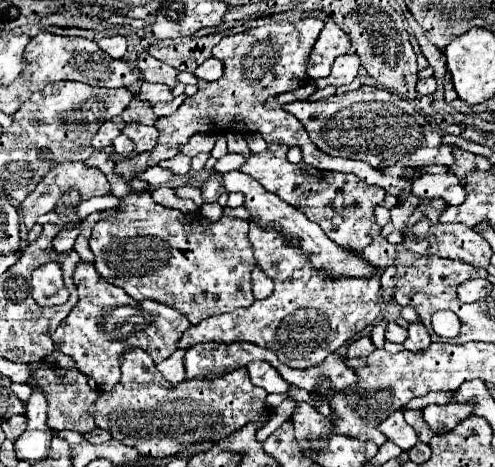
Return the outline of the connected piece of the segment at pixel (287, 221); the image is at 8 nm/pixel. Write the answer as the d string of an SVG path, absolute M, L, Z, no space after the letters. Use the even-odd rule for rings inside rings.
M228 172L228 174L222 174L224 178L224 186L228 192L242 192L246 196L246 208L248 212L252 214L252 220L256 220L260 226L274 226L274 228L280 228L284 234L286 234L286 240L292 244L292 246L298 246L302 248L302 252L310 258L312 266L318 268L318 270L326 270L328 274L334 274L334 278L342 276L342 274L350 274L350 276L360 276L364 278L366 274L370 274L372 264L370 262L364 262L360 260L358 256L354 254L348 254L344 252L338 244L334 244L322 230L318 224L310 222L300 210L294 210L294 206L278 200L278 196L266 192L254 178L250 178L248 174L244 172Z

